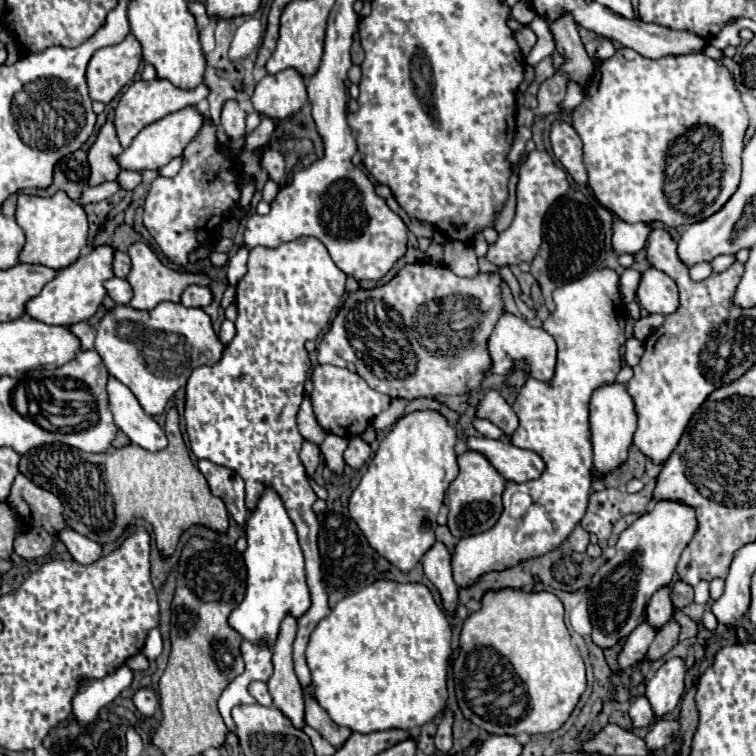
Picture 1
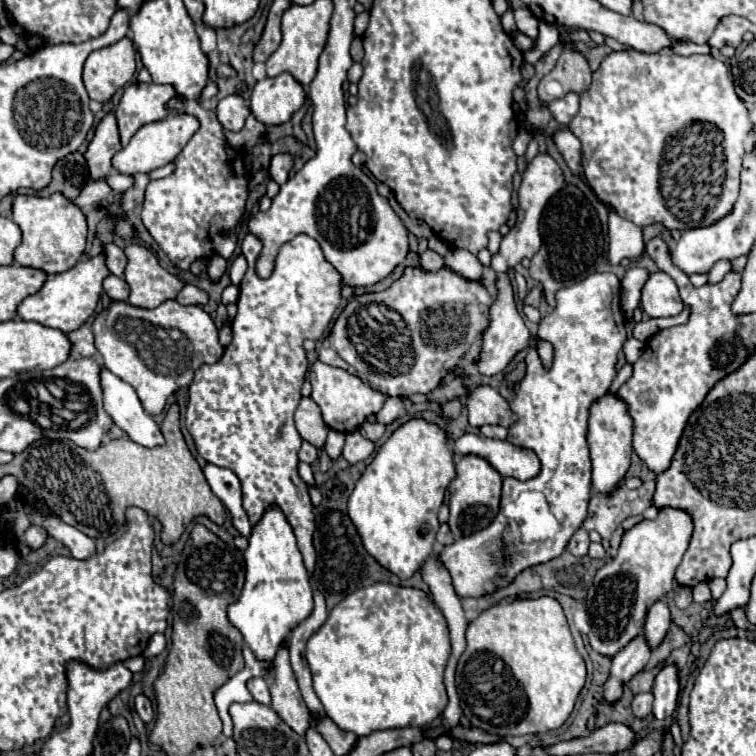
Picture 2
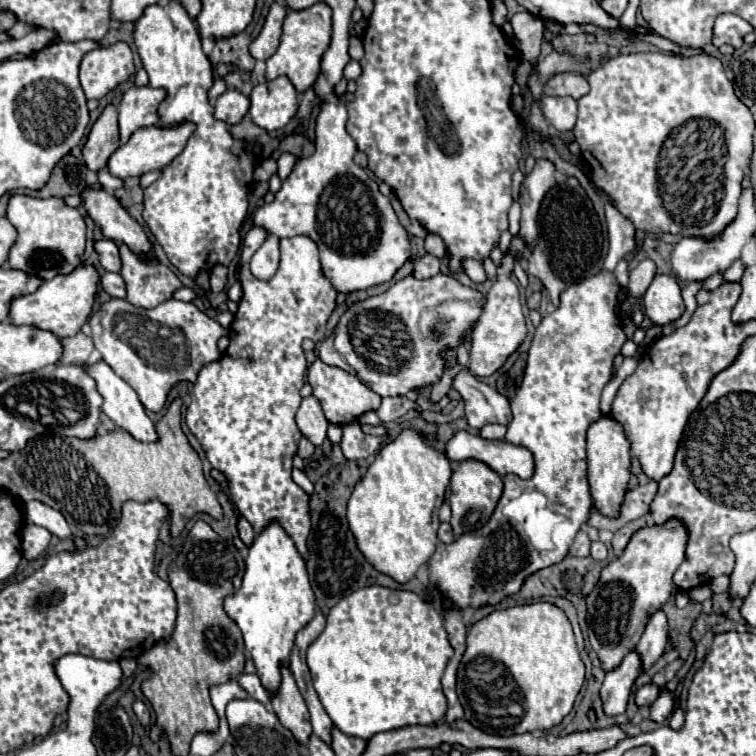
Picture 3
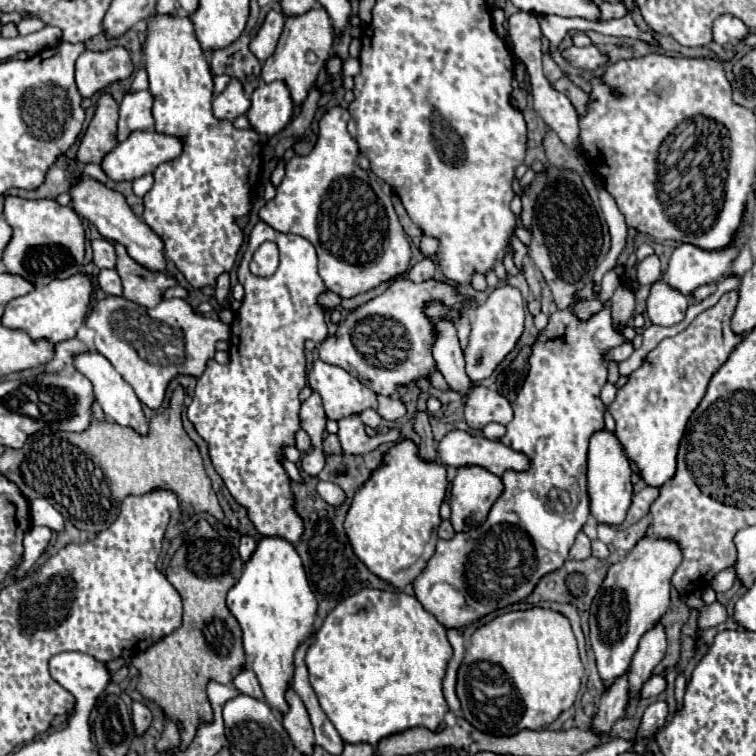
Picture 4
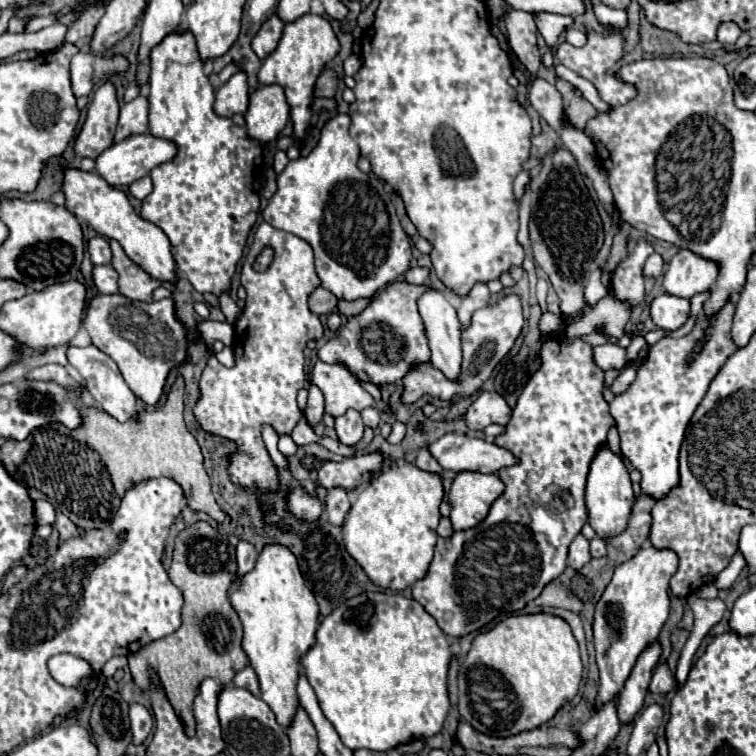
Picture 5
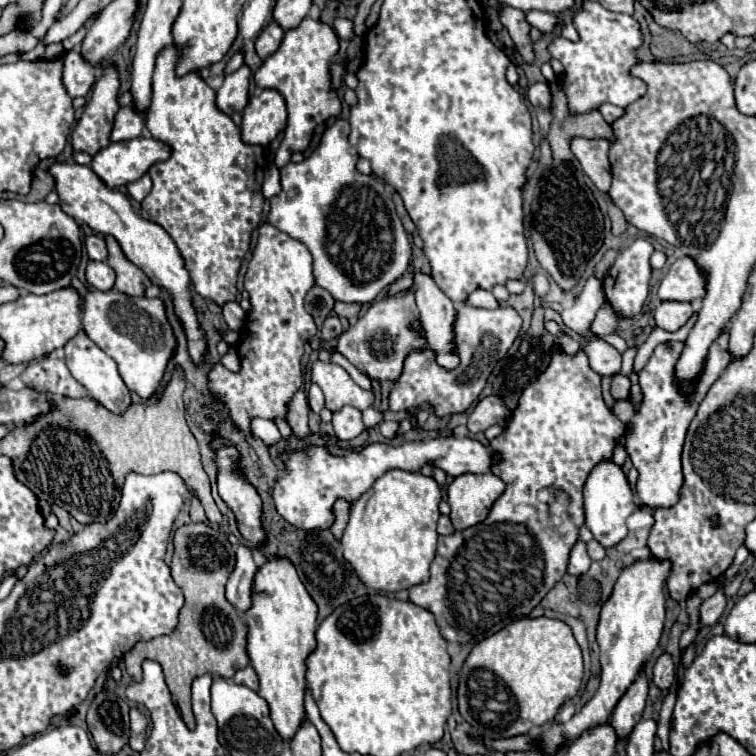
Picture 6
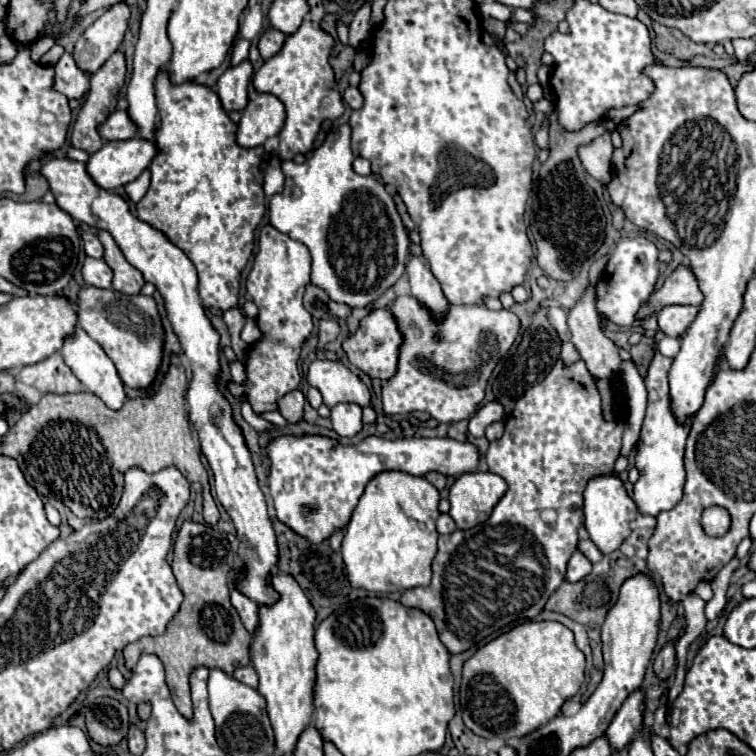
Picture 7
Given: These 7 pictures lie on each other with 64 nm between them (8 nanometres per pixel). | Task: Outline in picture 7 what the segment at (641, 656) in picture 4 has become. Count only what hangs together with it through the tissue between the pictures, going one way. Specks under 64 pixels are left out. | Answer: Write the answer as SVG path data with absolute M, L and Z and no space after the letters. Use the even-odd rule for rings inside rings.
M642 690L632 692L628 696L628 700L624 700L620 710L616 712L614 720L610 722L610 726L606 730L606 738L608 738L612 752L620 752L622 748L626 748L630 744L634 728L642 722L642 710L640 710L642 700L644 700Z

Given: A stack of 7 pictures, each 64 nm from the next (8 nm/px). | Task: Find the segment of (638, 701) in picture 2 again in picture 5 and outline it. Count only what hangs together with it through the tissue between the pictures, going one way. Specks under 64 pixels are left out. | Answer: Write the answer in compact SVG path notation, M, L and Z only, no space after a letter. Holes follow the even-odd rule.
M664 662L664 664L658 664L658 666L654 668L654 674L652 674L650 692L664 694L664 692L670 692L674 686L676 686L676 678L674 678L674 674L670 672L670 666L668 666L666 662Z

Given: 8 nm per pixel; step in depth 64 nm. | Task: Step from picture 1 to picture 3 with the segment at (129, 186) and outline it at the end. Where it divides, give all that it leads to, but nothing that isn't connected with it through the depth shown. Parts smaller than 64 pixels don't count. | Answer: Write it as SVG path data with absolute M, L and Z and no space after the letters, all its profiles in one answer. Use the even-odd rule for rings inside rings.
M102 168L100 172L96 172L96 178L98 178L98 182L102 184L102 188L108 190L108 192L114 192L116 188L122 186L122 180L120 180L120 178L114 178L106 168Z

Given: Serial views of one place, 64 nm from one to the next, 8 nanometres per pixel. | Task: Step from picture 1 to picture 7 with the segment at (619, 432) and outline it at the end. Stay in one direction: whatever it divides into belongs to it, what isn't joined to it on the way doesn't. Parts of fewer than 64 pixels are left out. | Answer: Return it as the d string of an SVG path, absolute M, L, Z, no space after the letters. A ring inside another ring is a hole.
M598 476L592 478L584 490L584 516L586 516L586 530L590 534L590 540L600 548L602 554L610 554L622 546L622 542L630 536L630 522L636 520L638 508L634 500L628 496L622 480L612 476Z

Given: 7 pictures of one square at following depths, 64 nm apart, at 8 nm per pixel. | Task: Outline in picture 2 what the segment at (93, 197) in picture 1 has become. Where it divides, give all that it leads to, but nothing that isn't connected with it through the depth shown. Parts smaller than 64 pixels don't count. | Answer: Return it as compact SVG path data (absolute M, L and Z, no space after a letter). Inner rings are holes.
M96 180L96 182L90 182L82 188L80 196L76 200L72 200L78 208L86 208L86 206L94 206L96 202L102 202L110 196L110 188L104 180Z

